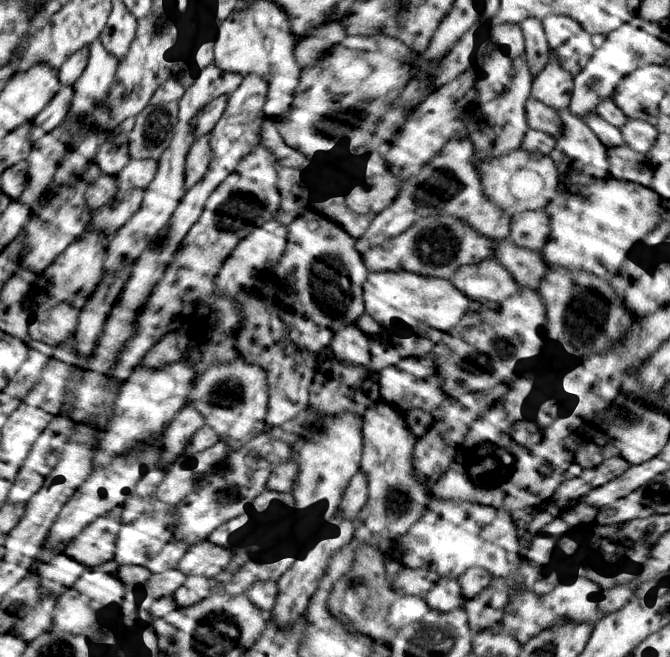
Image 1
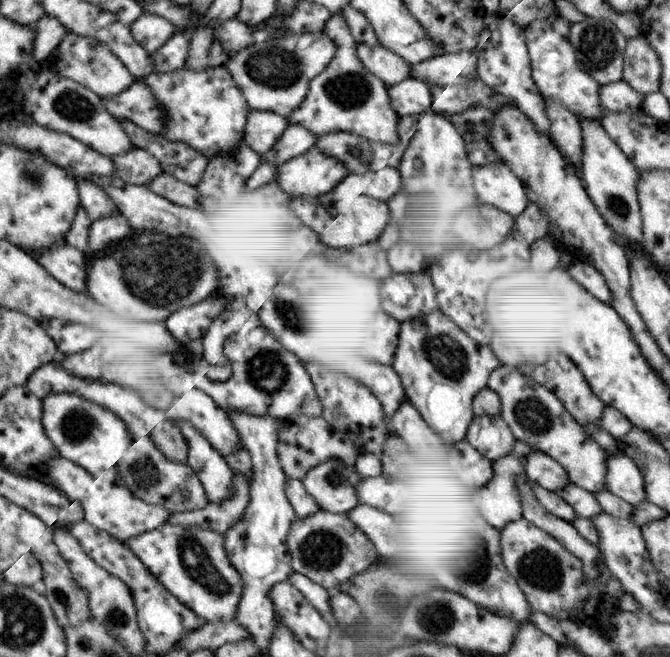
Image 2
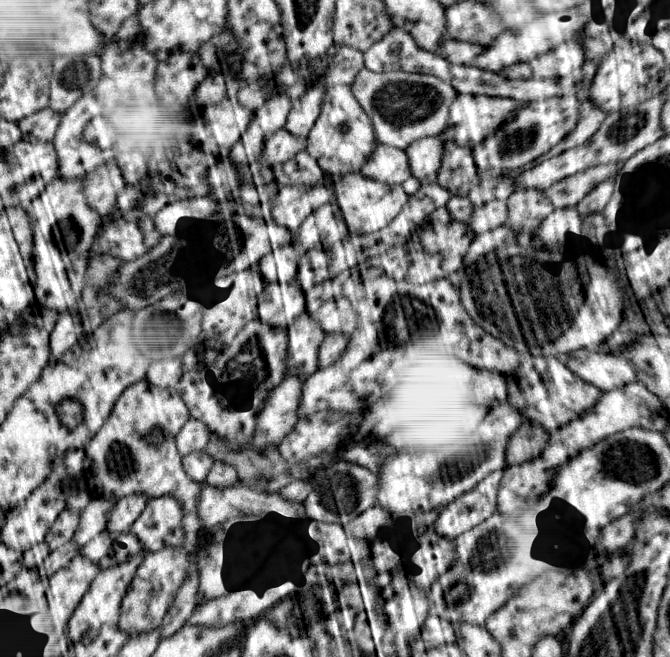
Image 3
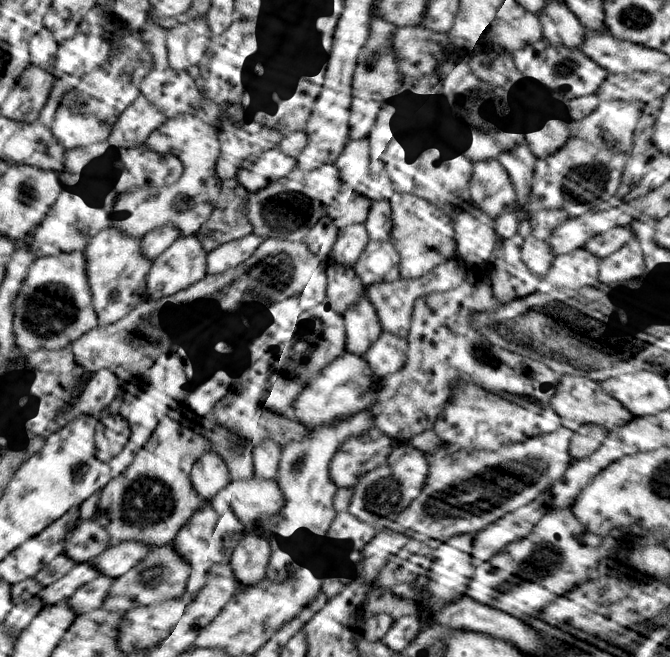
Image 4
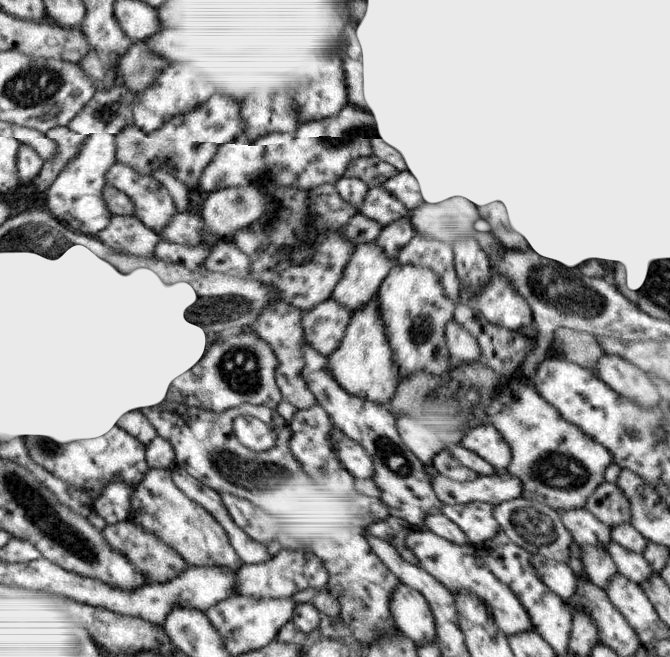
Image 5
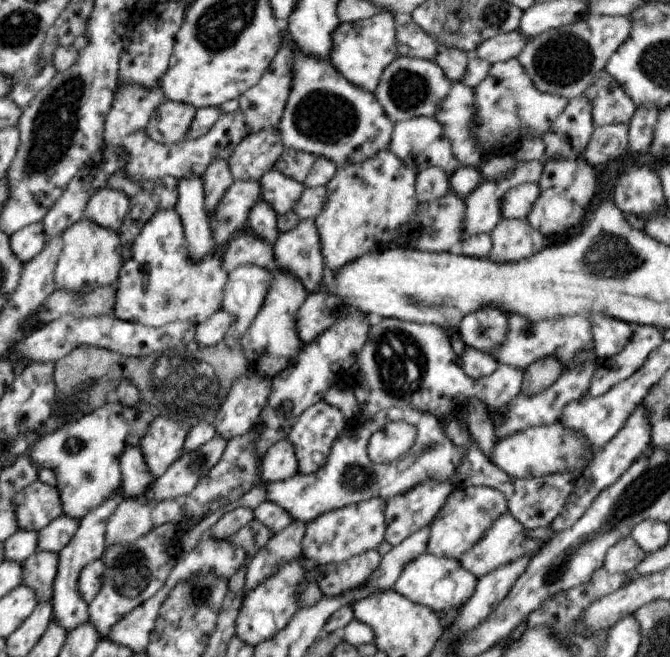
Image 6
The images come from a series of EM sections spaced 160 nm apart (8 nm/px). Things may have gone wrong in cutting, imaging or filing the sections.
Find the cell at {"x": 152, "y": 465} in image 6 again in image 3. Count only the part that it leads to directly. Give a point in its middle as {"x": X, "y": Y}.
{"x": 194, "y": 436}

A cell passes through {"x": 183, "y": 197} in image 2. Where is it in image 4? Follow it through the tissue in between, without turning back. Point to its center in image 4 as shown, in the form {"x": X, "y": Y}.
{"x": 537, "y": 255}

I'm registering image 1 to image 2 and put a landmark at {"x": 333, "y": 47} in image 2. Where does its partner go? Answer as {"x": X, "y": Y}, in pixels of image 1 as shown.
{"x": 446, "y": 138}

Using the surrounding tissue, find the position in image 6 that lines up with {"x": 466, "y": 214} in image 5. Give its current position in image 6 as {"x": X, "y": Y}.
{"x": 198, "y": 228}

